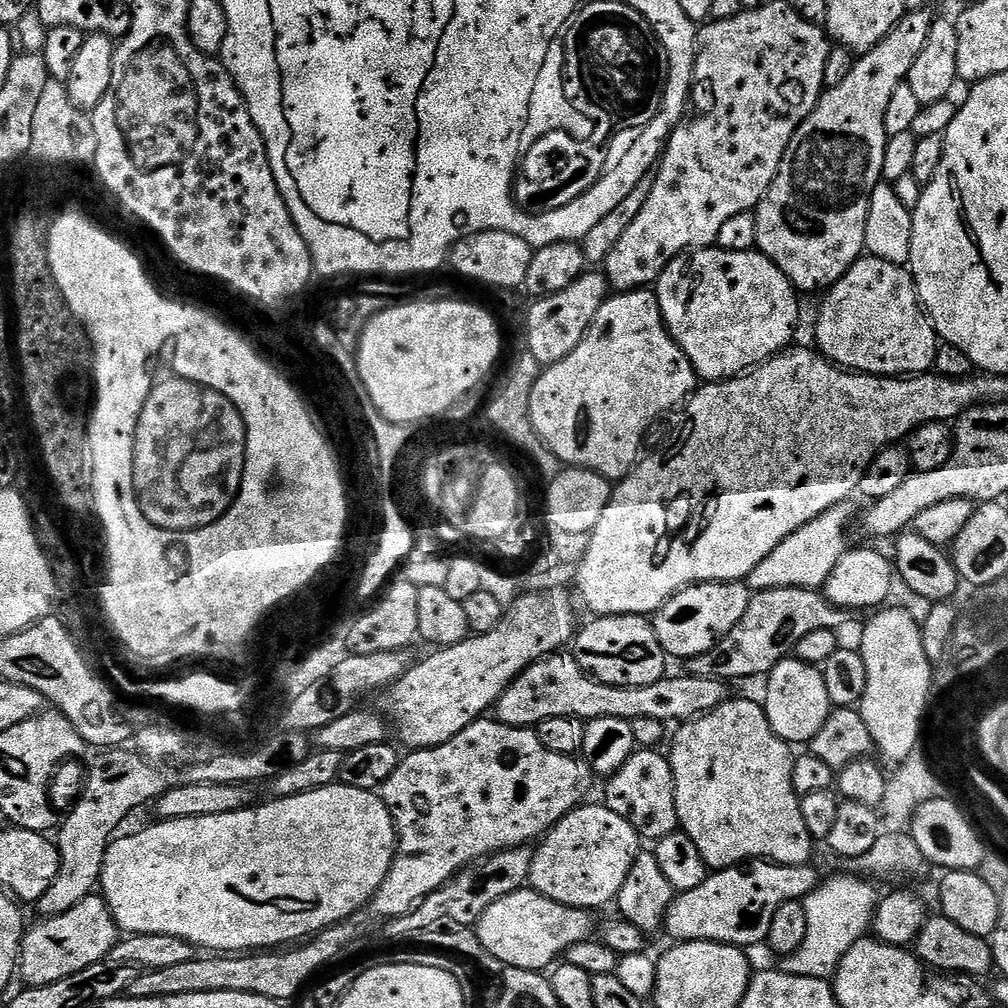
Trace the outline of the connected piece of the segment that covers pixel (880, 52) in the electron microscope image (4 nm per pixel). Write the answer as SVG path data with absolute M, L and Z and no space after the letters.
M928 10L905 11L894 30L890 30L878 46L863 53L853 63L850 74L846 74L838 86L828 88L821 95L814 111L798 126L774 182L768 187L768 193L760 205L754 209L758 222L756 248L772 259L778 270L786 274L792 287L801 293L823 293L831 288L843 278L851 264L861 259L865 251L868 199L874 186L881 183L888 145L889 136L884 125L886 102L890 102L890 94L894 94L894 90L907 81L914 58L918 58L922 46L926 44L926 34L930 34L933 19L933 13Z

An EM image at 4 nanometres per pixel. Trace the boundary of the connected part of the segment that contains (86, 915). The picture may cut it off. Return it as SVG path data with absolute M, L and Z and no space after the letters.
M93 894L78 902L66 914L50 916L39 921L24 933L24 945L20 951L19 975L24 976L24 984L37 988L50 982L58 982L62 978L70 978L70 974L78 974L78 970L86 970L86 966L94 966L109 959L112 948L122 933L116 925L112 911L103 895Z

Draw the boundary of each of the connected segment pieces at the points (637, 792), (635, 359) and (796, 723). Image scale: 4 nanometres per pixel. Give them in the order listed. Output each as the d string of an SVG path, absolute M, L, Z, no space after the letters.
M642 748L633 752L630 758L612 776L603 781L605 808L614 810L618 818L626 818L639 834L641 841L655 842L666 838L666 834L677 831L680 826L678 806L674 798L674 770L672 761L663 751Z
M655 291L616 292L604 301L582 342L562 362L549 364L541 371L530 394L530 418L537 436L560 459L561 465L585 468L610 482L619 482L641 459L640 443L648 427L663 412L679 409L697 387L696 371L664 325Z
M785 658L768 673L766 683L768 689L764 692L762 703L774 734L787 740L789 745L807 745L814 738L814 734L822 730L822 722L826 722L828 713L834 708L830 702L830 694L826 694L823 671L817 665L795 658Z

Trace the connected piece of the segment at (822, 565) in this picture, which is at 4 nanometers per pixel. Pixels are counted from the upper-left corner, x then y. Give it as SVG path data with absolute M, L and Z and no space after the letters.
M845 502L818 514L812 522L806 522L790 538L786 538L758 566L750 573L746 581L753 593L774 590L775 588L810 588L823 589L826 578L830 578L830 570L842 558L842 554L848 551L848 527L852 524L851 503Z

